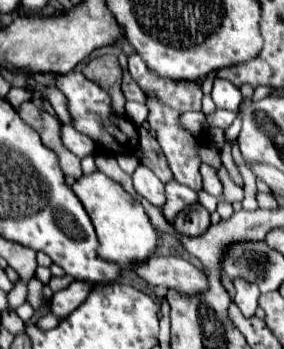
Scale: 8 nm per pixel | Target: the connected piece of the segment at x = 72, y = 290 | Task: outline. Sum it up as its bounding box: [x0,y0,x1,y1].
[50,281,90,319]

